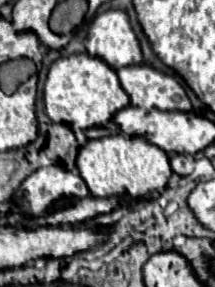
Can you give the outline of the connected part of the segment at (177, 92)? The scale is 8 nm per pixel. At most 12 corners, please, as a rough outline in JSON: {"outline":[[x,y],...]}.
{"outline":[[146,64],[116,74],[132,106],[192,112],[174,76]]}

